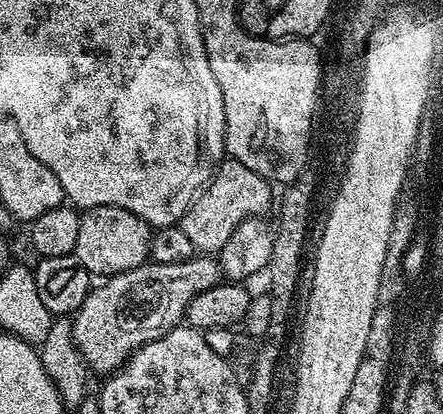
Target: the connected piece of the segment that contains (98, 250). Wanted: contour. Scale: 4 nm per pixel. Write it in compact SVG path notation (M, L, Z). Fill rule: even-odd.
M124 208L87 209L80 216L73 256L80 266L94 277L124 273L147 262L151 234L151 228L144 221Z

